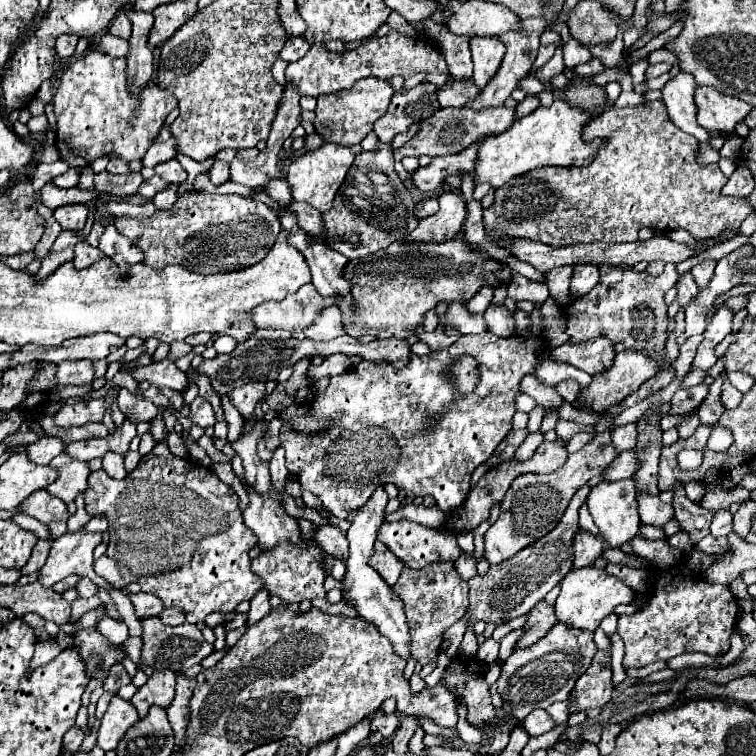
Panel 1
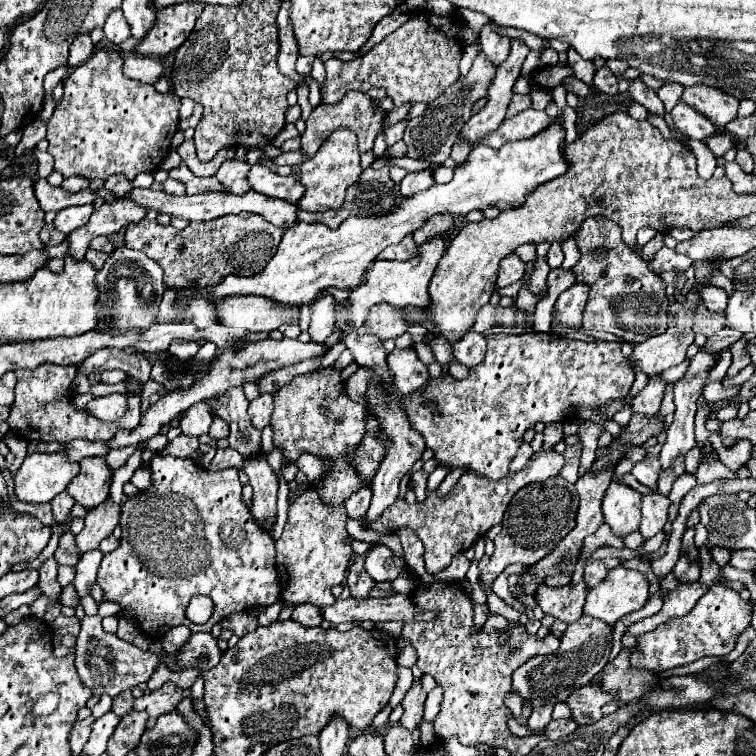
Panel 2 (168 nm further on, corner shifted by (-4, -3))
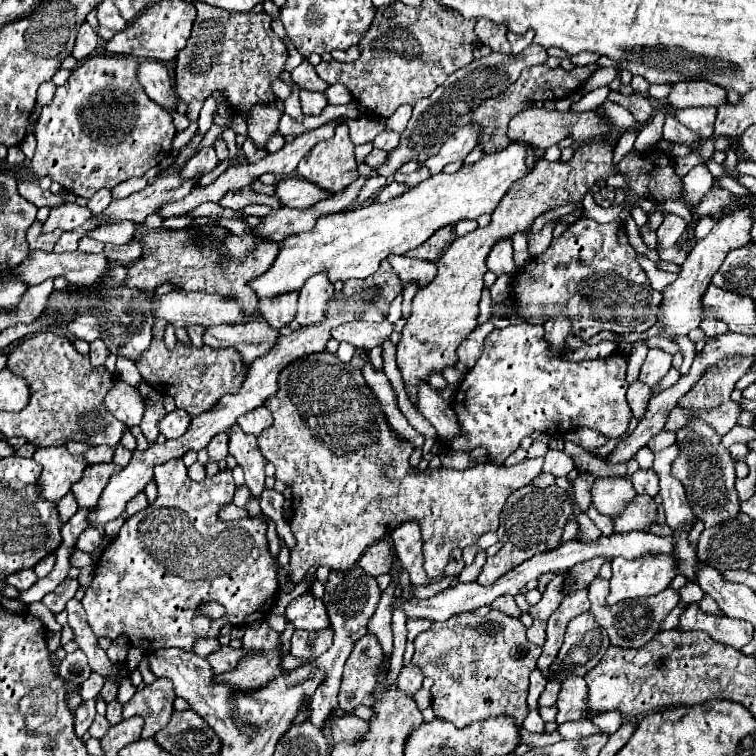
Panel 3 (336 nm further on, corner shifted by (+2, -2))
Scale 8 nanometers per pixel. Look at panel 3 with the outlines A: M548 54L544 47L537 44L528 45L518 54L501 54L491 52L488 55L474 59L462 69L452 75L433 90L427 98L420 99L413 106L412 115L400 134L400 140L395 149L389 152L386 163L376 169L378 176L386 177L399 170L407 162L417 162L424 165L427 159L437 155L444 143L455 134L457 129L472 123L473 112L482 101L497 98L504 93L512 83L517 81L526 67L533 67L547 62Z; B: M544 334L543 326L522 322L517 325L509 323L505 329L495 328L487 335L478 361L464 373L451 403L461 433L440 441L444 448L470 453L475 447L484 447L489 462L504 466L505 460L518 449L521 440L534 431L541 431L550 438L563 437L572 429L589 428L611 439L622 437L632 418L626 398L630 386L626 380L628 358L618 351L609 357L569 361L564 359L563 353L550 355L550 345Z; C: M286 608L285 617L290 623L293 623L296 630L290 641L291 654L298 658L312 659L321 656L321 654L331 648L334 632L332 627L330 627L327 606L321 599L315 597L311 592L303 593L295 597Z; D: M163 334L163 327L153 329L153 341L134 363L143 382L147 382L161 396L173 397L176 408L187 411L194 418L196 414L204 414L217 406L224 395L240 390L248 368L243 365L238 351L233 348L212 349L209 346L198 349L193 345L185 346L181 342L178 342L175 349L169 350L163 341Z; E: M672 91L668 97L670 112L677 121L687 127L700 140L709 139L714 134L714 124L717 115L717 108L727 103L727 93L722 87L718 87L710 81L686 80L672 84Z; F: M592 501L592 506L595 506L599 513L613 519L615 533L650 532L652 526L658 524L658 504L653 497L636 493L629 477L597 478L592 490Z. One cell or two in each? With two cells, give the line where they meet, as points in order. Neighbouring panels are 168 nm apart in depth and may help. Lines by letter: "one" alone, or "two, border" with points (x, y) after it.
A: one
B: one
C: two, border (329, 626), (316, 630), (295, 629)
D: one
E: two, border (669, 107), (671, 105), (678, 108), (701, 106), (716, 108)
F: two, border (638, 494), (625, 508), (613, 519)

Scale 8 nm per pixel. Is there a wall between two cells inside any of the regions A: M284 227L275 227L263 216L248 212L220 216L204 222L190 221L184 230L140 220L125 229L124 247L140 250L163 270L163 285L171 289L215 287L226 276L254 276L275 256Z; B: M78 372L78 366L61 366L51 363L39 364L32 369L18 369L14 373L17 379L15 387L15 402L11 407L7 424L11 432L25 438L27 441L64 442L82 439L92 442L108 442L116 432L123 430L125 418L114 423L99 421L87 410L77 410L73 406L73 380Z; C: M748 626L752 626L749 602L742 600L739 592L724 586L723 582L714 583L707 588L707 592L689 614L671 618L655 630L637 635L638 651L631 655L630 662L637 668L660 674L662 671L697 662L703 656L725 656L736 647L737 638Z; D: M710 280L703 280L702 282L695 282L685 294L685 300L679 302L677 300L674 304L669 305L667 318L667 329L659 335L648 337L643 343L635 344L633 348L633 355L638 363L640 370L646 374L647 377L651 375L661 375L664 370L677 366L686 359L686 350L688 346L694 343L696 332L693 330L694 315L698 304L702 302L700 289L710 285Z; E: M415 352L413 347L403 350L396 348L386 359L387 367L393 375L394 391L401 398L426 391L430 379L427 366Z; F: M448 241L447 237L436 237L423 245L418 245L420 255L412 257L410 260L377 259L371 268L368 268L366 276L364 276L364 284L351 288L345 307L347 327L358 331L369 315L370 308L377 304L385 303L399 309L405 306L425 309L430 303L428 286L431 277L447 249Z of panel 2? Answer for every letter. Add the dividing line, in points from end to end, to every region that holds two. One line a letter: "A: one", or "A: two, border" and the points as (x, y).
A: one
B: one
C: one
D: one
E: one
F: one

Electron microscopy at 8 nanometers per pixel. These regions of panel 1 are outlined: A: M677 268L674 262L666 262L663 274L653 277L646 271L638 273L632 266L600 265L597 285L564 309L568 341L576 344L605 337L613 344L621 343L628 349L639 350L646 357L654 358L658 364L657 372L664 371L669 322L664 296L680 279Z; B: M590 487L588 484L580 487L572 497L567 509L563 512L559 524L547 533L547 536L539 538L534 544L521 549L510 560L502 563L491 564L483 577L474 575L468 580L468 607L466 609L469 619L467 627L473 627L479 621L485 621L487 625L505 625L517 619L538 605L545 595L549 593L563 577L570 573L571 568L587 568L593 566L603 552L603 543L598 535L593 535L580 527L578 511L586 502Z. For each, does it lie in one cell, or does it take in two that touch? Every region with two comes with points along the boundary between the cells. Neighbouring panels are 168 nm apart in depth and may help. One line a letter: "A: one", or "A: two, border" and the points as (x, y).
A: one
B: two, border (579, 526), (572, 541), (573, 565)

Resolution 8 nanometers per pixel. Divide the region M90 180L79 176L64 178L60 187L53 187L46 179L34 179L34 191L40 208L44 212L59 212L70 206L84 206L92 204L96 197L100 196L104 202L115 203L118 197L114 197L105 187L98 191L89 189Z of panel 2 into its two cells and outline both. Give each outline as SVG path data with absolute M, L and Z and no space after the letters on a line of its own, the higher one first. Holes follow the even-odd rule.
M71 176L69 178L64 178L63 183L60 188L66 190L66 192L71 192L76 194L89 189L90 180L83 179L79 176Z
M34 179L34 191L37 201L39 201L40 208L44 212L59 212L70 208L70 206L84 206L92 204L96 197L100 196L104 202L115 203L118 197L114 197L109 193L105 187L98 191L85 190L73 194L66 192L63 188L53 187L46 179Z

